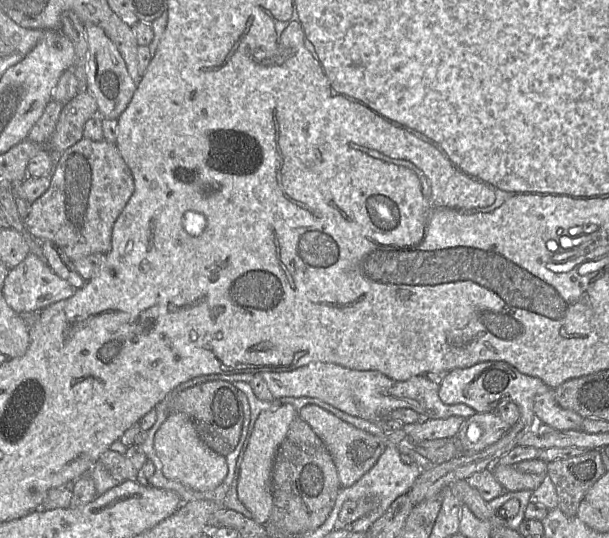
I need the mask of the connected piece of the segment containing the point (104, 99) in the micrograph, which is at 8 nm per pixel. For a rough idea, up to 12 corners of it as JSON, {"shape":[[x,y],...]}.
{"shape":[[84,24],[87,88],[102,118],[117,119],[138,84],[116,45]]}

